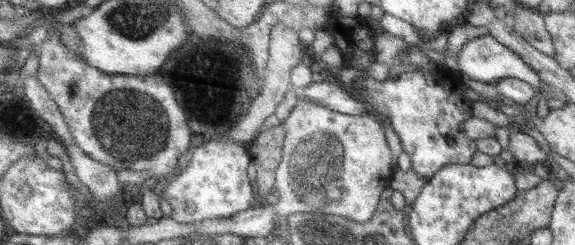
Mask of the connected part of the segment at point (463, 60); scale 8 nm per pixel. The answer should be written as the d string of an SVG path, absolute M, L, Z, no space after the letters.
M483 35L468 41L458 55L458 64L460 69L458 74L465 74L467 77L475 81L482 81L485 84L499 84L502 79L515 78L526 81L528 85L533 86L537 91L541 92L545 85L540 75L522 57L513 53L508 47L499 43L491 35Z

